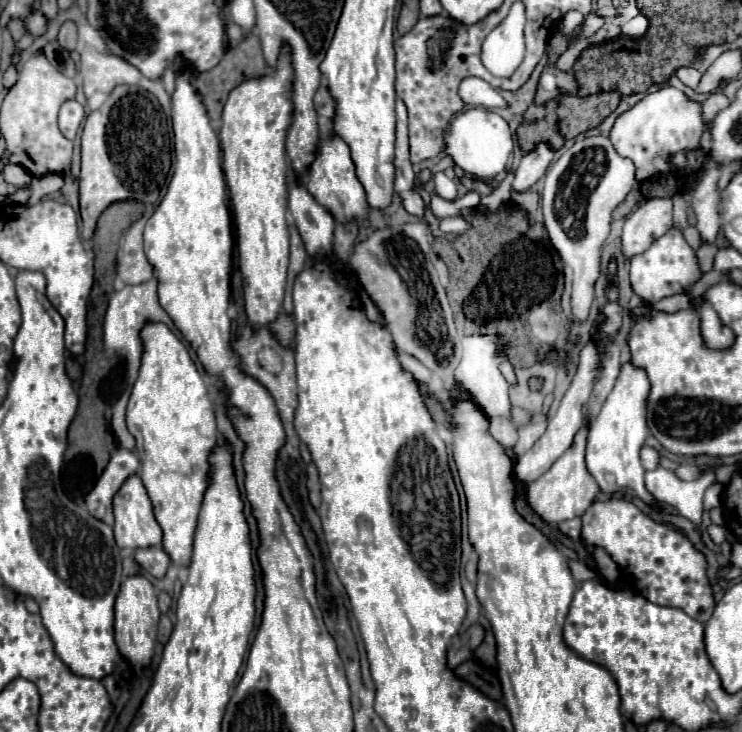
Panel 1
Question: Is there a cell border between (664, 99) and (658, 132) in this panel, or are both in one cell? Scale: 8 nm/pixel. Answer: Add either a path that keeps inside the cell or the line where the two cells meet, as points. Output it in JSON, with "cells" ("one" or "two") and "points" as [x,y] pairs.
{"cells":"one","points":[[659,116]]}

